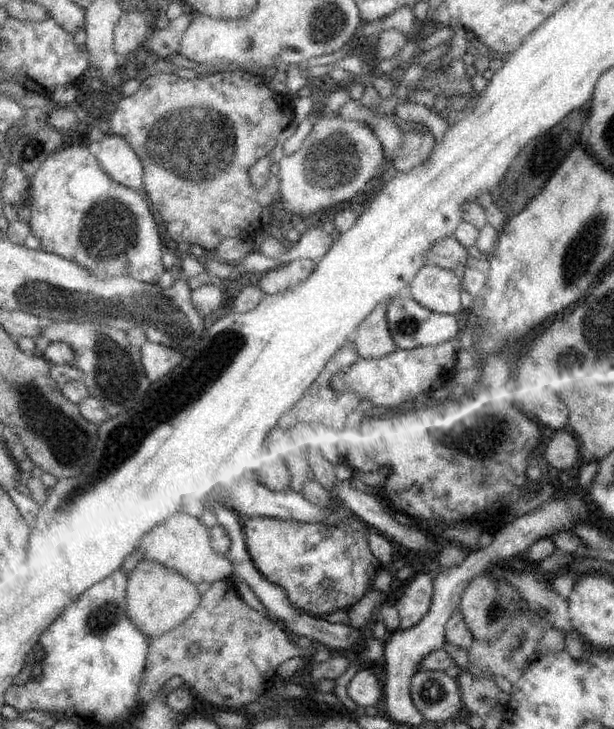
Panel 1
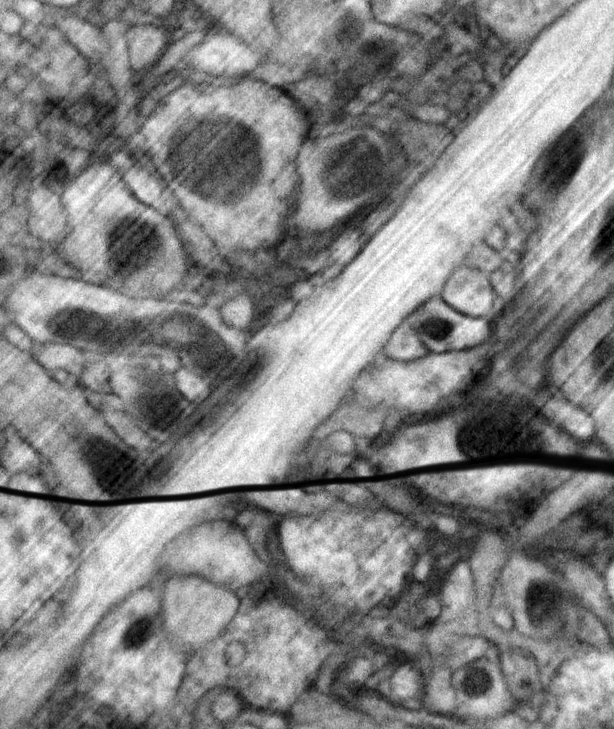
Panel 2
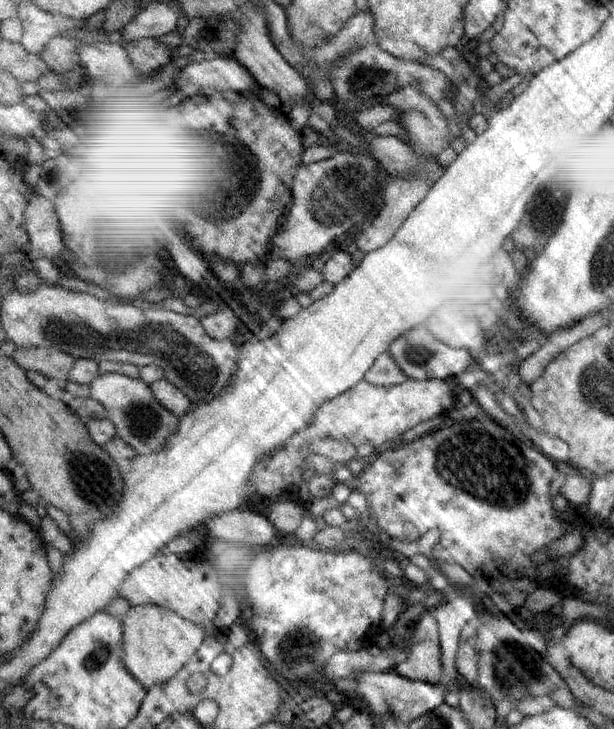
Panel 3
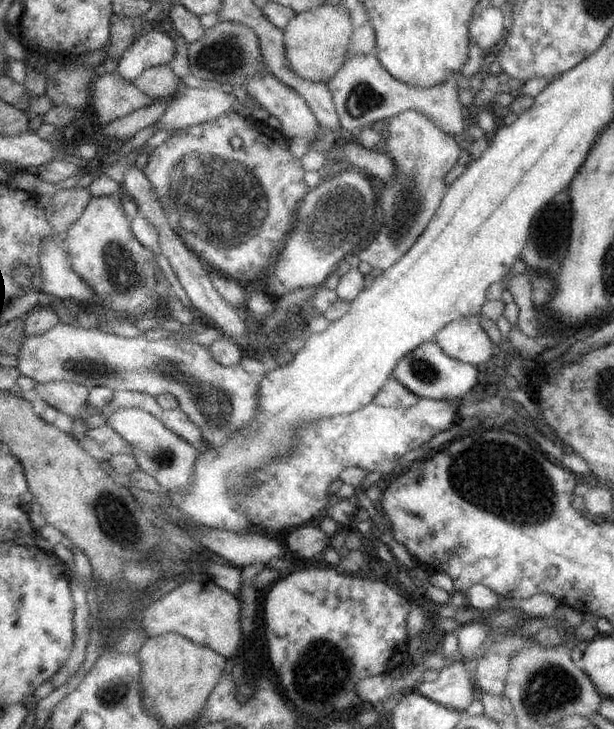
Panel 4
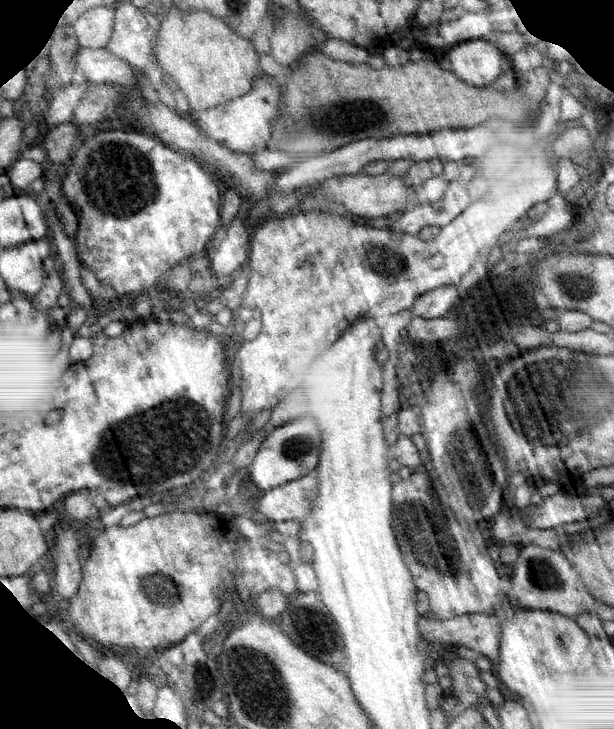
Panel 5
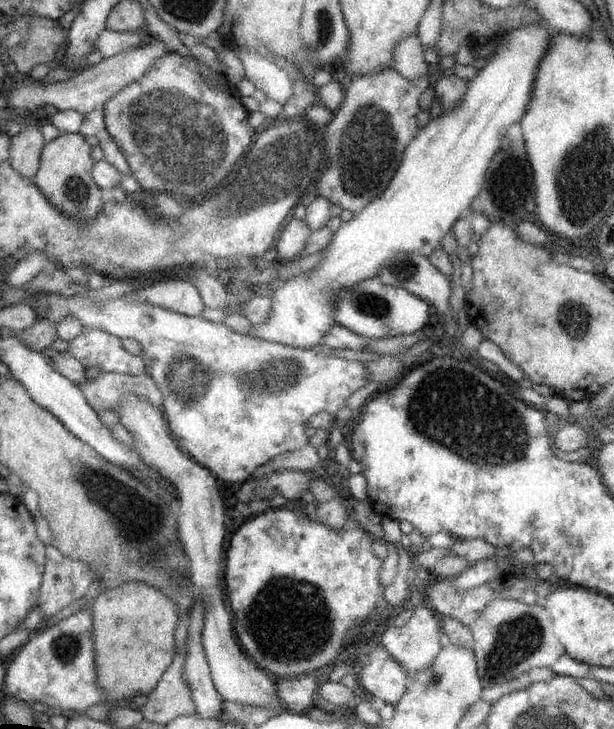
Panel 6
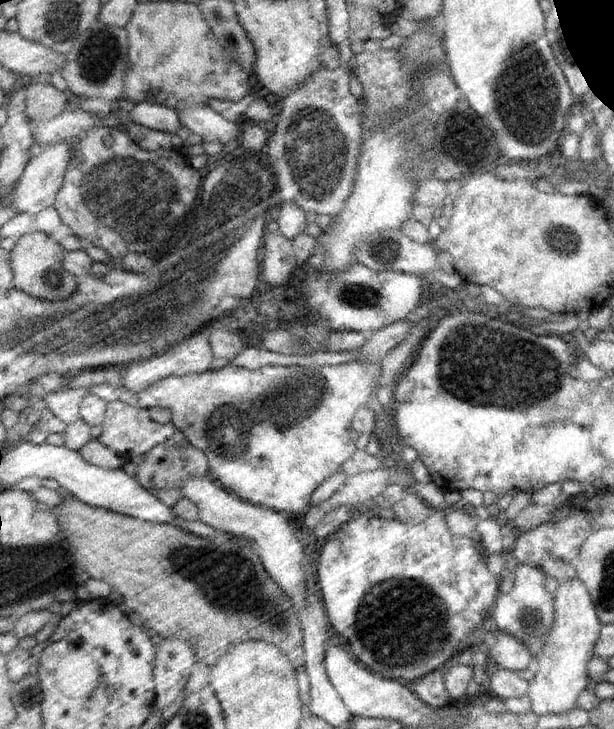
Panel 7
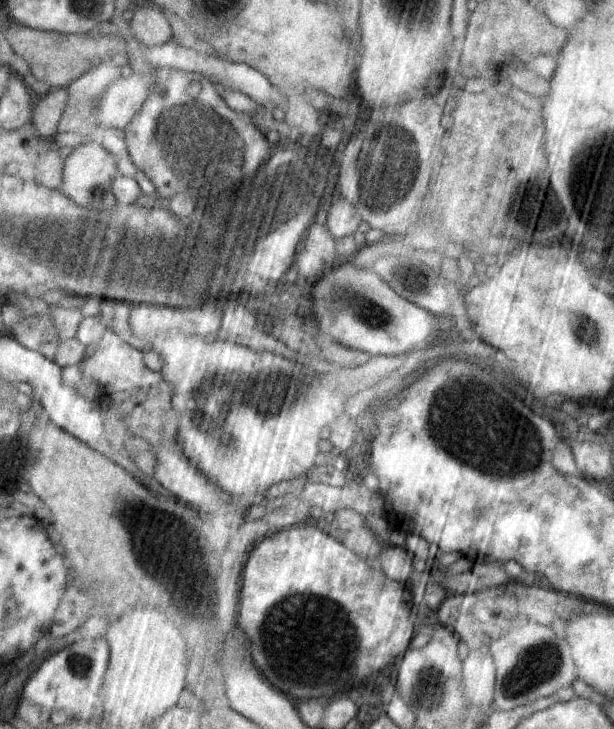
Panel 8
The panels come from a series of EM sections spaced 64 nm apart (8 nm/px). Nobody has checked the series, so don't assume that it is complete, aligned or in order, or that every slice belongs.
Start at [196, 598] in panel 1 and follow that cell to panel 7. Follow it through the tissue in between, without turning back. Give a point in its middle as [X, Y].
[256, 682]

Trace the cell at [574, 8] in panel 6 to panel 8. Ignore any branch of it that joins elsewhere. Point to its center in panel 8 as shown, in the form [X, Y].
[564, 8]

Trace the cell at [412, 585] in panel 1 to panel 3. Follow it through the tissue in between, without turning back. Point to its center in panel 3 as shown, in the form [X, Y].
[423, 664]

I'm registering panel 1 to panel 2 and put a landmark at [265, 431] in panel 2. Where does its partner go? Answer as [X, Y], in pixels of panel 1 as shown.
[227, 414]

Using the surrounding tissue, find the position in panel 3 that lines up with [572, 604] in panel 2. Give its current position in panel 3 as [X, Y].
[535, 660]

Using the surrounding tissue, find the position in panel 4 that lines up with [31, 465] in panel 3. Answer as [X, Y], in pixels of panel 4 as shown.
[49, 499]

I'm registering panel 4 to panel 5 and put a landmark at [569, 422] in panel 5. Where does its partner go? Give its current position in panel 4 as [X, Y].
[226, 172]

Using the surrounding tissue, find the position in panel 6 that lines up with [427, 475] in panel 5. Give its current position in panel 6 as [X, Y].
[318, 192]

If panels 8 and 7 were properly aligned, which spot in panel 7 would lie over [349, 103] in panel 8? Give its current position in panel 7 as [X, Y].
[258, 104]

